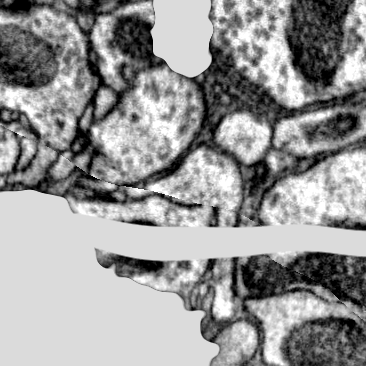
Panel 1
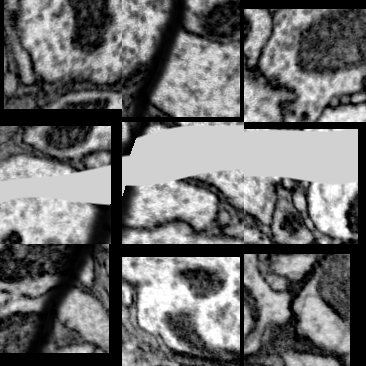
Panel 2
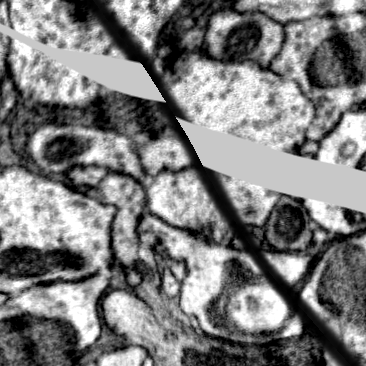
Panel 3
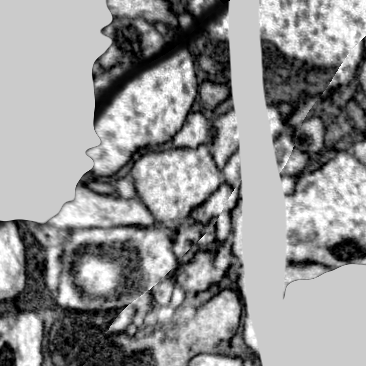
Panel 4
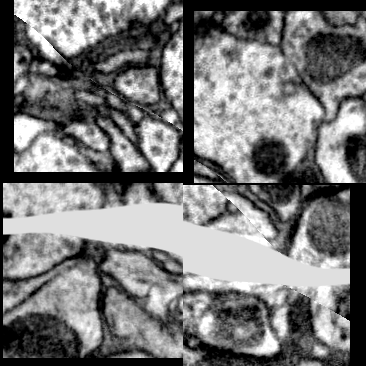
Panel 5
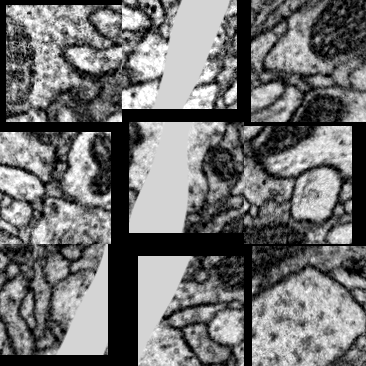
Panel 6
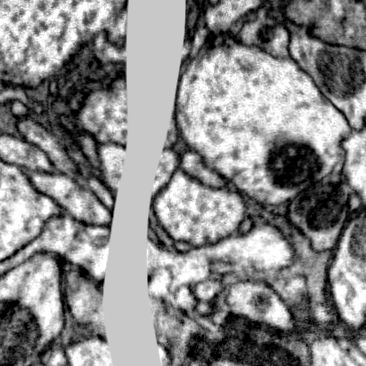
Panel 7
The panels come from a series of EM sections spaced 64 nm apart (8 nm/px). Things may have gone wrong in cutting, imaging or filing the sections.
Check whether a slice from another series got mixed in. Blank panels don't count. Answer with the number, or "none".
6

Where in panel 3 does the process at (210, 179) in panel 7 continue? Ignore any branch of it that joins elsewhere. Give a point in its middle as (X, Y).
(169, 150)

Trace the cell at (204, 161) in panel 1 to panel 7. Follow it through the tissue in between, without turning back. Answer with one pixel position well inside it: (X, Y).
(186, 209)

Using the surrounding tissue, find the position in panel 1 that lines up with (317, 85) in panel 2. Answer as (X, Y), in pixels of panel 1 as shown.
(40, 97)

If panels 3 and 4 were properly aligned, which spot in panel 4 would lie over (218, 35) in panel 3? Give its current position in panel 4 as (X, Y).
(154, 39)

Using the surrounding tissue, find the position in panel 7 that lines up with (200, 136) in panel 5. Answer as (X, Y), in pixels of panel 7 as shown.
(219, 148)

